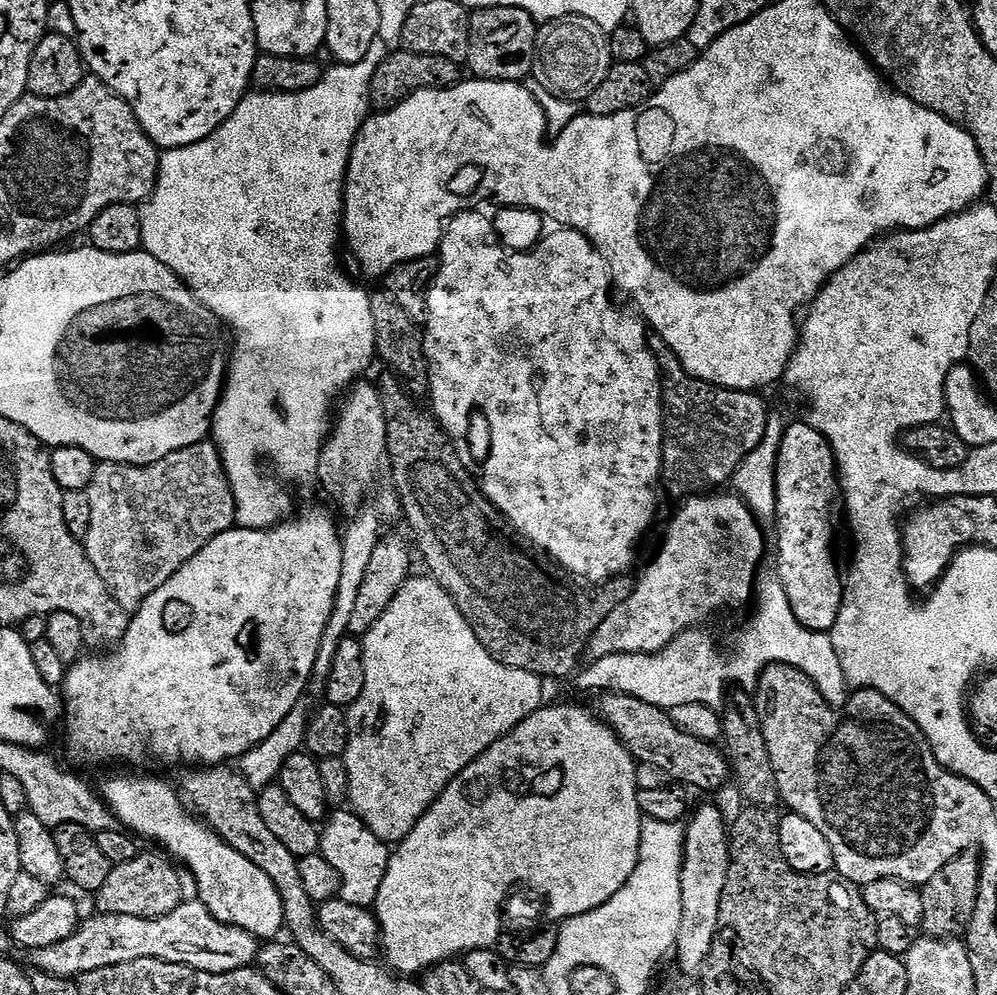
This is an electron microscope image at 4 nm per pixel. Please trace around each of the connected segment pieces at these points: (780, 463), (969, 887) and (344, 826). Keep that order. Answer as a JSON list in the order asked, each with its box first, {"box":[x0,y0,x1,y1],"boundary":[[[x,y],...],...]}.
[{"box":[776,422,846,633],"boundary":[[[806,422],[787,425],[777,458],[776,486],[782,488],[782,494],[796,495],[794,509],[778,522],[790,606],[802,626],[815,632],[831,633],[846,599],[846,580],[840,577],[840,564],[836,561],[836,528],[832,525],[836,500],[838,504],[838,465],[824,433]]]},{"box":[923,850,980,938],"boundary":[[[960,850],[950,862],[941,864],[923,881],[924,922],[923,931],[932,938],[956,938],[967,929],[974,918],[980,893],[980,861],[976,850]]]},{"box":[319,808,391,907],"boundary":[[[340,808],[333,811],[323,823],[319,855],[326,858],[340,876],[339,897],[352,906],[375,907],[378,891],[389,868],[391,847],[378,838],[359,815]]]}]

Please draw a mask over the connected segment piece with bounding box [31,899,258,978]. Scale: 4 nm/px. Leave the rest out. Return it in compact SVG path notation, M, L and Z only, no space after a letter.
M199 899L185 900L178 906L178 910L170 910L170 914L166 914L162 918L130 918L129 916L106 916L103 914L95 914L88 921L81 923L75 932L72 932L70 938L59 940L57 944L51 944L45 948L37 948L31 953L32 968L50 974L51 976L63 976L65 978L78 978L82 974L86 974L90 970L102 970L102 966L118 966L122 962L134 962L138 958L158 958L165 960L171 964L185 964L186 967L192 969L193 972L199 974L201 972L233 972L239 968L247 968L257 959L258 956L258 940L251 936L246 930L242 930L238 926L230 926L226 922L218 922L218 918L214 918L214 914L210 914L210 910Z

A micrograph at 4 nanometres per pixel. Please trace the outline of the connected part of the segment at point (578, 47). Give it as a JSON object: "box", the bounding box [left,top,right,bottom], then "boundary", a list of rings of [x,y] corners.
{"box":[534,16,613,102],"boundary":[[[563,16],[539,25],[536,33],[536,61],[534,77],[545,87],[546,93],[560,100],[586,102],[602,78],[612,69],[613,58],[608,49],[608,36],[590,18]]]}

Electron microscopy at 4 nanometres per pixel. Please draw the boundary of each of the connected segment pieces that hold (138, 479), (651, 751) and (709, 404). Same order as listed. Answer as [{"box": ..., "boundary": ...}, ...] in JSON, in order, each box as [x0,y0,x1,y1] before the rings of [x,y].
[{"box":[86,442,237,614],"boundary":[[[201,442],[194,446],[186,446],[186,450],[178,450],[153,464],[101,463],[94,474],[94,482],[86,491],[92,507],[92,525],[86,541],[88,557],[93,567],[102,574],[102,578],[108,589],[114,594],[114,598],[129,614],[135,613],[140,604],[146,602],[146,598],[150,598],[150,594],[154,594],[154,590],[158,590],[163,584],[170,582],[170,578],[174,578],[174,574],[178,574],[178,570],[182,570],[182,566],[186,566],[186,562],[190,562],[190,558],[194,558],[194,554],[203,550],[215,536],[229,532],[236,524],[237,498],[232,492],[229,476],[225,472],[225,464],[220,456],[220,449],[212,442]]]},{"box":[599,694,730,789],"boundary":[[[604,694],[599,697],[599,715],[603,723],[623,740],[633,760],[658,766],[666,774],[689,789],[720,788],[730,780],[728,757],[716,744],[707,744],[674,726],[671,715],[658,706],[650,706],[633,696]]]},{"box":[658,351,769,496],"boundary":[[[665,351],[658,363],[662,373],[662,395],[664,398],[664,459],[662,461],[662,480],[672,484],[676,496],[700,494],[705,490],[716,490],[735,477],[743,460],[762,442],[766,434],[769,405],[764,405],[763,395],[755,391],[738,392],[734,388],[723,388],[692,376],[679,358]]]}]

